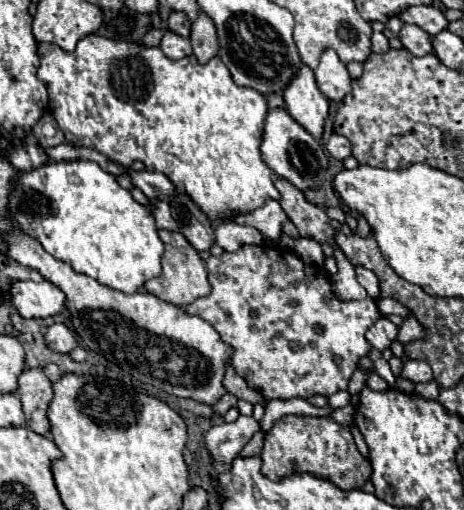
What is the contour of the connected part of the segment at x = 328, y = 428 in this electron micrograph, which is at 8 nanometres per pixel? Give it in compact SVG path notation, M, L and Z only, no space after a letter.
M284 416L270 432L266 432L262 448L262 474L270 480L280 480L294 472L310 472L318 478L334 482L342 490L362 488L372 474L368 458L364 458L354 444L348 426L338 424L332 418L312 416Z

